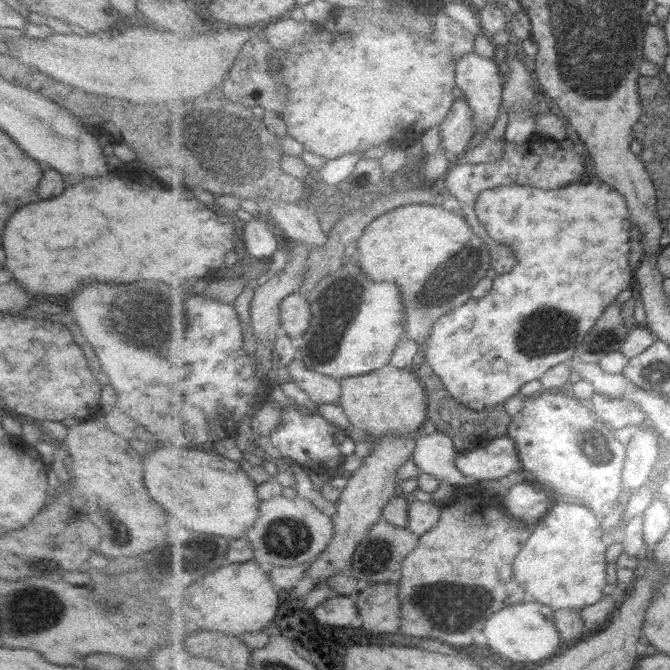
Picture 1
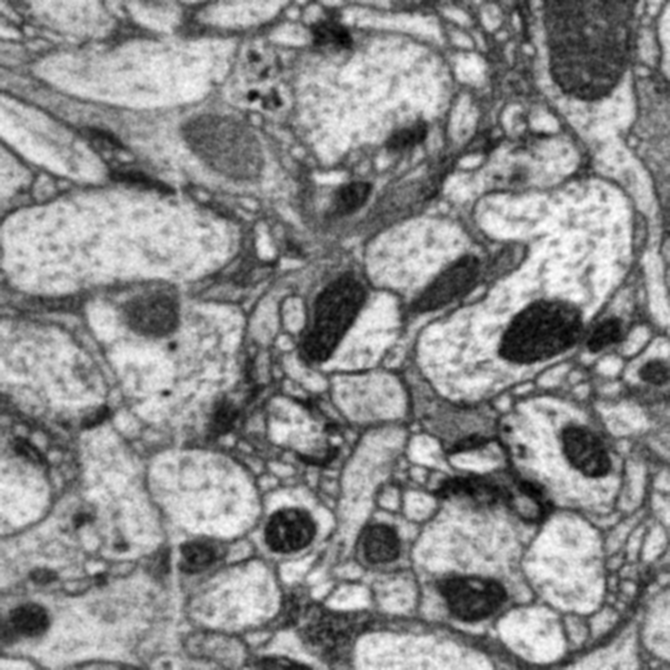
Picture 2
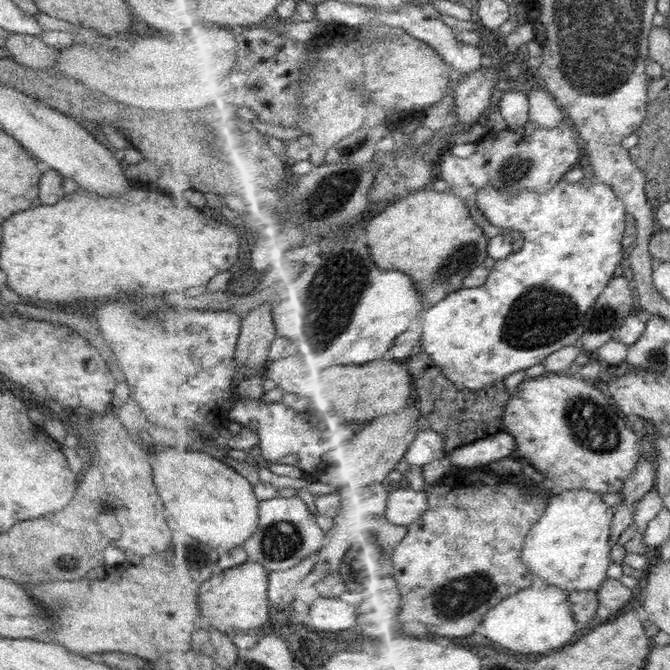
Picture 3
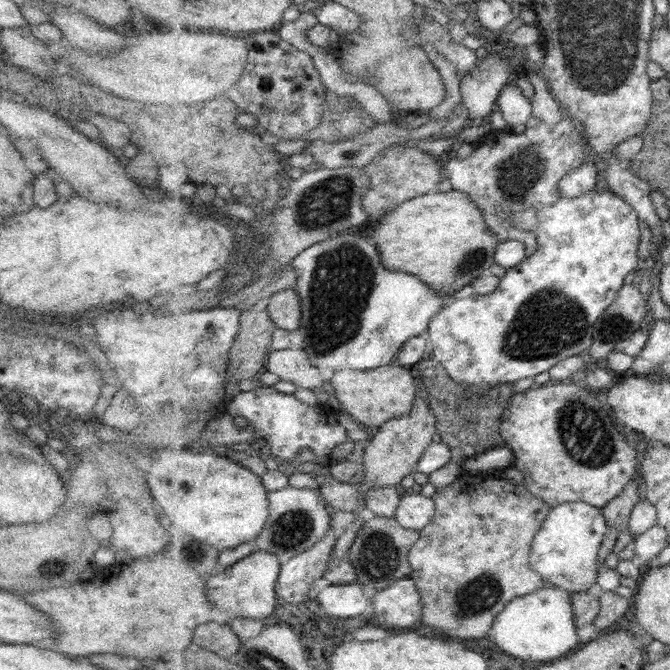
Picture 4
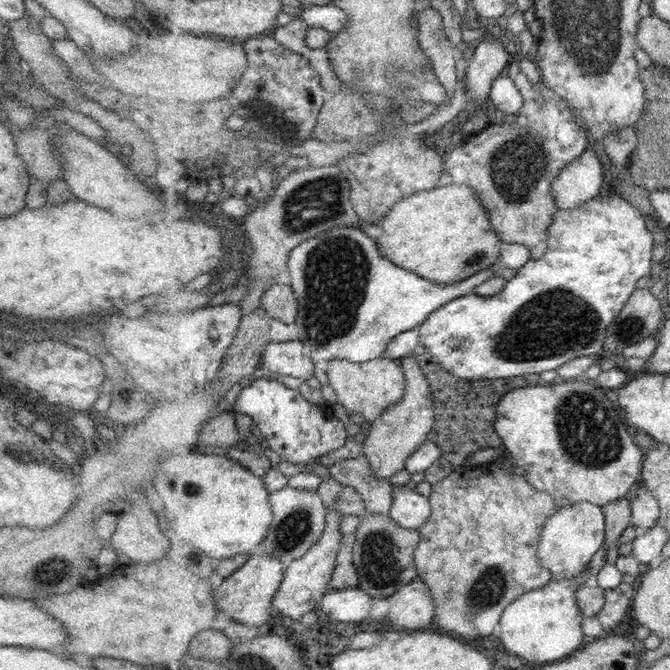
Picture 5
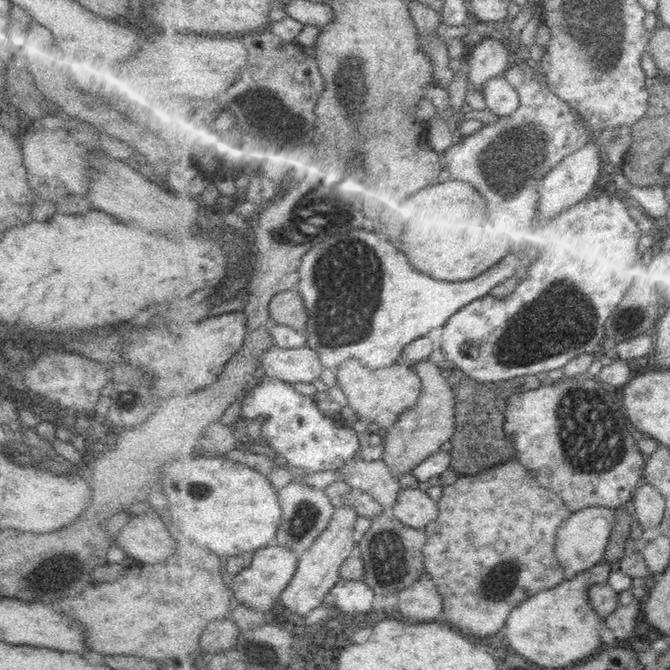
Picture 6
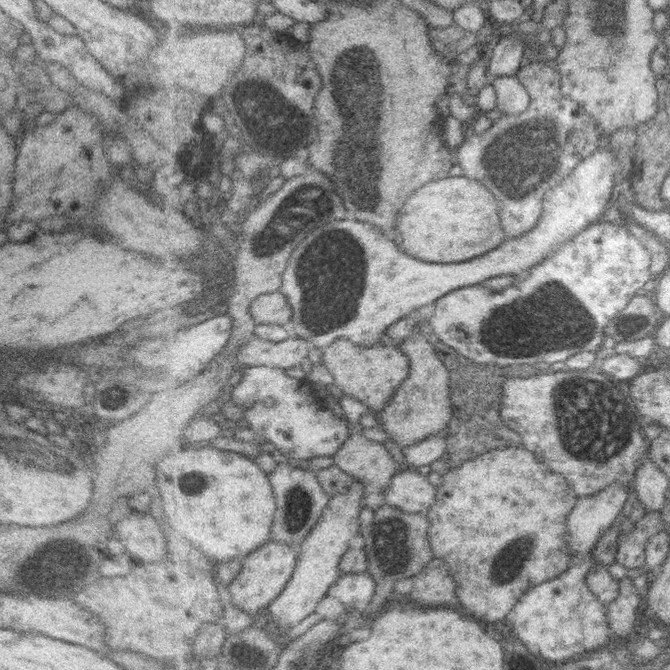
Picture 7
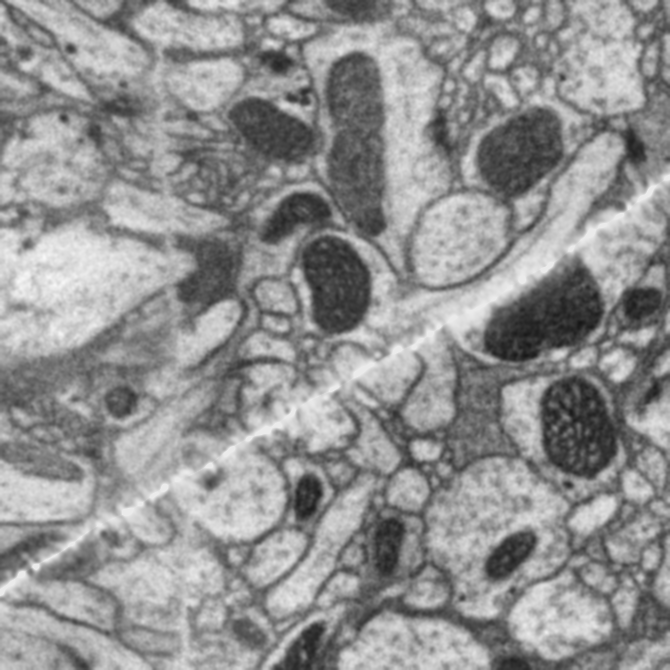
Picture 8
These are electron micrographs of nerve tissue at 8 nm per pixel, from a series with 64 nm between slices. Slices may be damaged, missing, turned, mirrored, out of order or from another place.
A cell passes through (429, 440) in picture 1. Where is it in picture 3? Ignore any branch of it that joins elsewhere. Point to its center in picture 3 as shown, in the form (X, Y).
(429, 446)

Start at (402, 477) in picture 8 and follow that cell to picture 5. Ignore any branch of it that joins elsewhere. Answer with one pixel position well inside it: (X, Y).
(411, 510)

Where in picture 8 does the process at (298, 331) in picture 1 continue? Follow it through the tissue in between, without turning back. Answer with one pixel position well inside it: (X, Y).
(277, 296)

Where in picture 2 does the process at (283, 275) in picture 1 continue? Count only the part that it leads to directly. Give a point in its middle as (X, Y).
(265, 322)

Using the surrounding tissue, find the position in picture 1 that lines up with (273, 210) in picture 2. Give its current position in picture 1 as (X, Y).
(266, 206)

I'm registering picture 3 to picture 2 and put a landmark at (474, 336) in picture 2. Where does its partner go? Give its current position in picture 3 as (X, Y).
(479, 321)

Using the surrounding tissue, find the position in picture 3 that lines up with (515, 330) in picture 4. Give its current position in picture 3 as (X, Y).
(509, 320)

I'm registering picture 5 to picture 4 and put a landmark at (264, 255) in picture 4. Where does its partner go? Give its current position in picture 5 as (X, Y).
(260, 251)

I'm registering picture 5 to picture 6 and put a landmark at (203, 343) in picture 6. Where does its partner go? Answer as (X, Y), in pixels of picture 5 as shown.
(197, 336)

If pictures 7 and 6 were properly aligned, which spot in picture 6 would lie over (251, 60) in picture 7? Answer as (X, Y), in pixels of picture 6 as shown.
(257, 67)

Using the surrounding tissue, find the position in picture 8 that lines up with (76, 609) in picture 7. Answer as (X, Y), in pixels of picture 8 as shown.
(75, 587)

